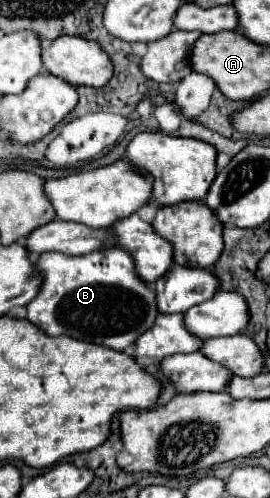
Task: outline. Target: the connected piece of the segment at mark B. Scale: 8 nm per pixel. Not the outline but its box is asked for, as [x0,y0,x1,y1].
[26,247,158,351]

